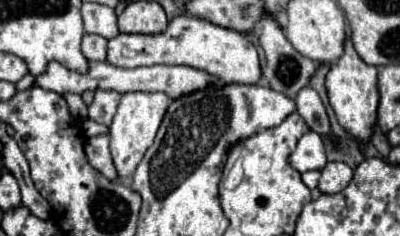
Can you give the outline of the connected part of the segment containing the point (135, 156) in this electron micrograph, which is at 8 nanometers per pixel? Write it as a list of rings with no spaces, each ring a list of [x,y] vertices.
[[[126,92],[118,104],[118,112],[110,124],[110,152],[118,172],[118,180],[126,180],[134,174],[140,164],[144,152],[152,146],[158,126],[162,122],[162,114],[166,114],[166,106],[170,106],[170,98],[162,92]]]

